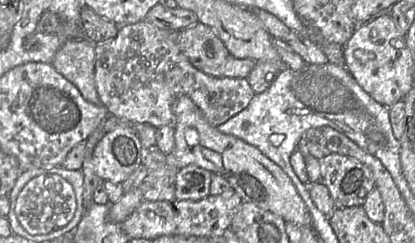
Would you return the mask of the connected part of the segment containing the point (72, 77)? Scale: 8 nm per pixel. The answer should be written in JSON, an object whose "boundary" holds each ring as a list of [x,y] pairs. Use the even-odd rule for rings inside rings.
{"boundary":[[[88,38],[66,41],[56,52],[52,66],[74,84],[84,99],[101,105],[95,84],[95,45]]]}

